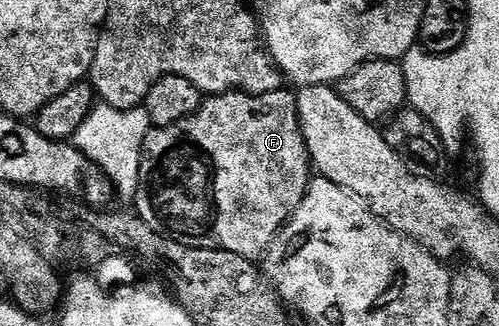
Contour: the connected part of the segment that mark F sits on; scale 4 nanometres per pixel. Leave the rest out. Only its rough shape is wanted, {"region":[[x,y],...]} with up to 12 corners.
{"region":[[212,94],[142,145],[138,218],[261,259],[312,181],[298,99]]}

